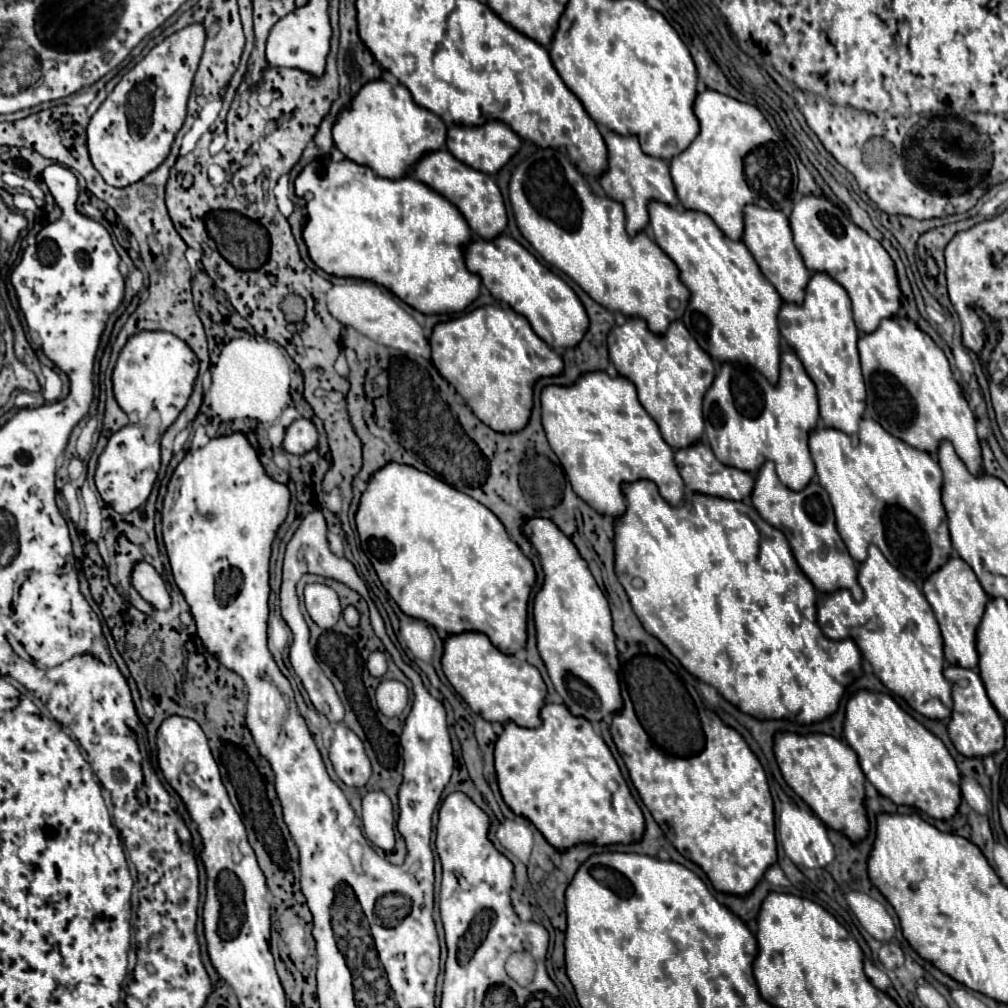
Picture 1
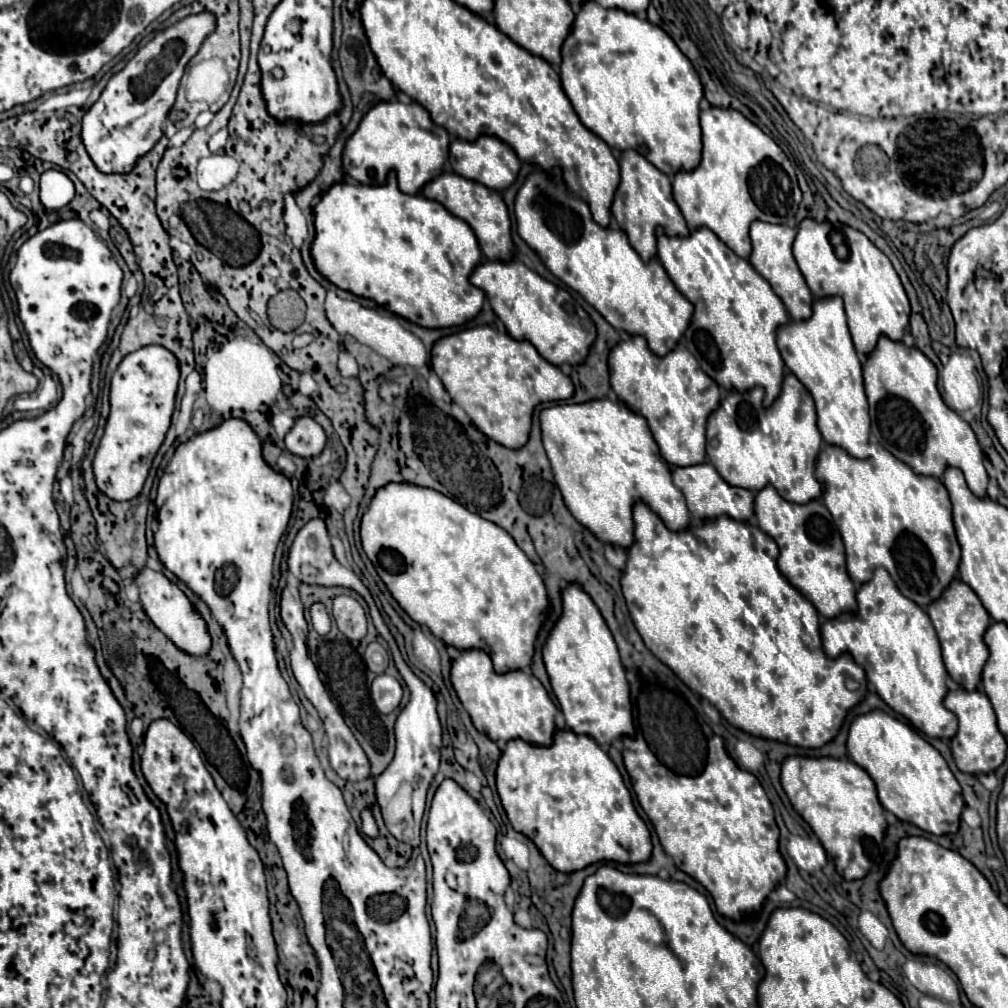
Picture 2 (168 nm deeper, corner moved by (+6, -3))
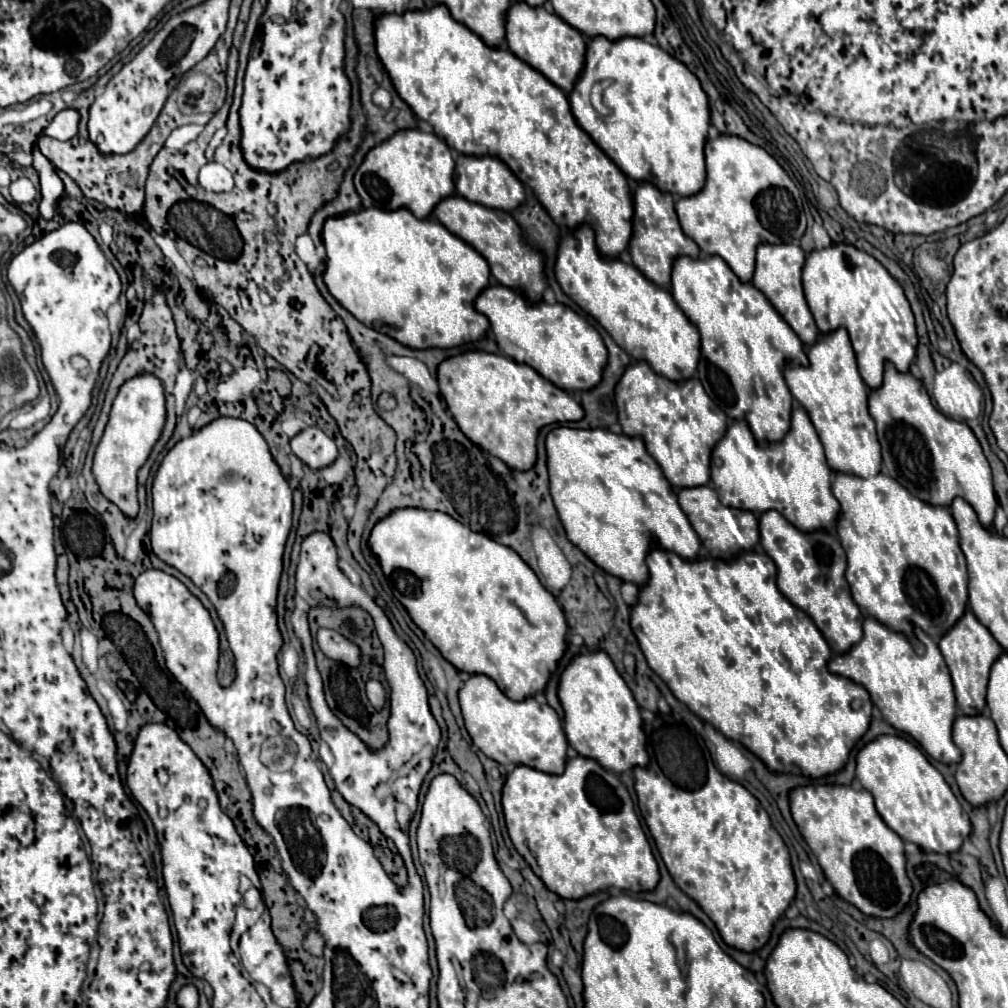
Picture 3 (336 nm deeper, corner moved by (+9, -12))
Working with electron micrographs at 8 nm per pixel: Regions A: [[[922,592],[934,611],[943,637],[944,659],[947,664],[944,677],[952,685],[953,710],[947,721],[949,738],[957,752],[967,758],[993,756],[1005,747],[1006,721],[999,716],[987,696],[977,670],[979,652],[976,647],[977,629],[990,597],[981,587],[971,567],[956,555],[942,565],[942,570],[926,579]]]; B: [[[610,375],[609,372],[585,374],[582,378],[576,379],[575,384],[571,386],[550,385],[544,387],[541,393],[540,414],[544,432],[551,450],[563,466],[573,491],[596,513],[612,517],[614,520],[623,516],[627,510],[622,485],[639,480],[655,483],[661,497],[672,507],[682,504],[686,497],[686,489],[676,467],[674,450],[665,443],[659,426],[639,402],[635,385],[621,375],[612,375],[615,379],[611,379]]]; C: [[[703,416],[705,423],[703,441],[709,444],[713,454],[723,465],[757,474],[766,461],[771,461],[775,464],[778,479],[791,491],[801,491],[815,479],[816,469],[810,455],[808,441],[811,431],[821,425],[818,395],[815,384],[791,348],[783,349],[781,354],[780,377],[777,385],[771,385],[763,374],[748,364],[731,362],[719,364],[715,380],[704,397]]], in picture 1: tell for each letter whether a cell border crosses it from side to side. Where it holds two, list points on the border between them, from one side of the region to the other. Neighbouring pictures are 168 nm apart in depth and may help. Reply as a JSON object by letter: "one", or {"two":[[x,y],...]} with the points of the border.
{"A":{"two":[[947,665],[962,666],[976,669]]},"B":"one","C":"one"}

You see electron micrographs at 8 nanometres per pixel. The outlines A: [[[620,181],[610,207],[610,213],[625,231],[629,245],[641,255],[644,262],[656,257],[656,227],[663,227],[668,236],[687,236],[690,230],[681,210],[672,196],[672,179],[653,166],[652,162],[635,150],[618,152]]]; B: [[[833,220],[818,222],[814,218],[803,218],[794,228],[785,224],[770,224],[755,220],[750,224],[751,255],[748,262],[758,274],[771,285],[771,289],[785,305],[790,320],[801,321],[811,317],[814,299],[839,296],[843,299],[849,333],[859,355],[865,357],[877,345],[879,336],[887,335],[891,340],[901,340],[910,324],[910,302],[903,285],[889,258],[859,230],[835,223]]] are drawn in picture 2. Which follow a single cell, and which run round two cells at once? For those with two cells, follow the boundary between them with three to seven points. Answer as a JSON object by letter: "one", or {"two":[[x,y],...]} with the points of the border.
{"A":"one","B":{"two":[[796,227],[796,233],[791,244],[791,253],[796,262],[797,269],[814,298]]}}

